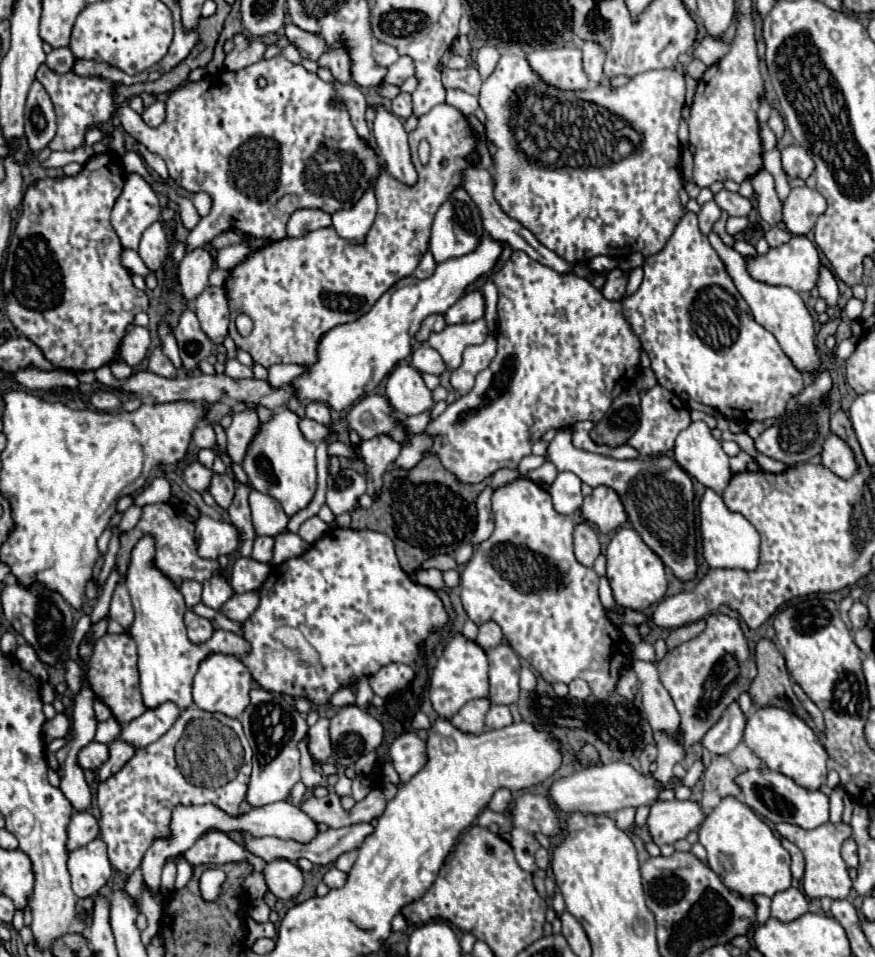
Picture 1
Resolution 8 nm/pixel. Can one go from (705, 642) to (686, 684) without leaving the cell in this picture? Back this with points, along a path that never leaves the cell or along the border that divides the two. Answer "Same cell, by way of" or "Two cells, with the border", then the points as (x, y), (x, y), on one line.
Same cell, by way of (691, 653)

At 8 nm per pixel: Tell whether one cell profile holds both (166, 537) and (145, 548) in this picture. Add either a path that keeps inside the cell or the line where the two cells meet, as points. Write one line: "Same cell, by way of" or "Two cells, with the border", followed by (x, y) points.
Two cells, with the border (127, 569), (131, 550), (133, 550), (135, 544), (143, 536), (150, 534), (156, 540), (155, 564), (161, 571)

